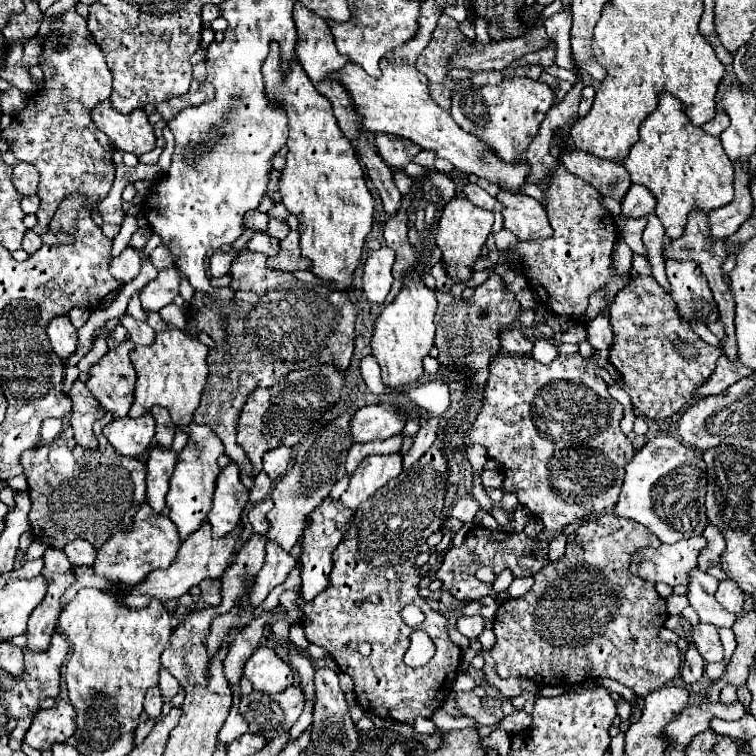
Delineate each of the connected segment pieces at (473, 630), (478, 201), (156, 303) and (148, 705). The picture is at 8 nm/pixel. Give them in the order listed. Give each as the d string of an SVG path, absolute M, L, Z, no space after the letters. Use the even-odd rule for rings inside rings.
M475 614L475 616L461 616L461 618L457 618L457 630L463 634L463 636L467 636L469 640L473 640L473 638L477 638L481 632L483 632L483 628L485 628L485 620L479 616L479 614Z
M467 184L467 186L463 188L463 196L465 196L467 200L471 200L475 206L483 208L483 210L489 210L489 212L501 212L501 210L503 210L503 204L501 204L497 198L491 198L491 196L487 194L487 190L483 190L483 188L477 186L477 184Z
M175 268L161 270L159 276L141 290L141 308L145 312L159 312L163 306L171 304L173 298L179 294L179 282L181 278Z
M153 686L147 690L145 694L145 702L143 702L143 708L145 712L151 716L151 718L157 718L161 714L161 706L163 706L163 698L159 694L159 688Z

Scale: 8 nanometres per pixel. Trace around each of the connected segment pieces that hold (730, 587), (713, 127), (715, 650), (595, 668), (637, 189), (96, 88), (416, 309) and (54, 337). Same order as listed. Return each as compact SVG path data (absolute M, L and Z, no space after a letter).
M721 580L719 588L715 592L715 600L727 610L727 612L741 612L743 610L743 590L735 580Z
M717 112L717 116L715 116L711 122L703 124L701 128L703 128L707 134L711 134L711 136L719 138L719 136L721 136L721 132L723 132L727 126L729 126L729 118L727 118L723 112Z
M699 624L693 630L693 640L695 640L697 652L703 656L705 662L721 662L723 660L723 646L721 646L715 626Z
M603 514L595 520L597 522L589 520L575 530L575 540L567 544L561 560L549 562L543 570L533 574L535 582L521 598L501 602L493 624L497 642L491 650L501 678L525 676L539 686L573 686L583 684L585 680L611 678L631 688L637 696L647 696L679 674L681 656L675 642L663 642L659 638L659 632L669 618L667 602L659 596L655 584L629 572L637 548L659 548L661 542L649 530L635 522L627 522L625 518Z
M631 184L627 196L621 202L623 206L623 216L627 218L641 218L641 216L649 216L655 210L655 198L653 194L639 184Z
M73 8L61 14L51 24L51 28L53 32L49 40L45 42L45 48L41 54L41 70L45 74L43 88L37 92L37 96L33 96L33 102L27 102L27 106L19 114L13 116L11 126L5 128L1 136L7 142L9 150L21 162L33 164L39 172L39 190L37 190L37 196L41 200L41 206L37 212L39 224L49 224L59 204L75 192L87 198L87 210L93 212L99 206L99 202L107 196L107 192L111 190L111 184L115 178L115 164L111 160L113 146L109 138L91 120L91 110L97 104L105 102L111 94L111 72L105 64L103 52L95 48L95 40L91 38L87 30L87 19L79 16Z
M417 272L403 284L401 292L395 296L391 304L383 308L375 322L371 348L373 356L377 358L385 386L405 386L423 376L423 356L429 354L435 338L435 324L433 316L437 310L435 292L423 284Z
M55 316L47 328L49 342L55 354L65 360L77 350L77 328L71 324L67 316Z

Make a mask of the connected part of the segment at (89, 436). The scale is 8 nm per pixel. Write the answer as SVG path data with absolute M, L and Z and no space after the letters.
M81 380L73 382L73 388L67 392L67 396L73 402L73 410L71 410L71 426L75 430L75 442L83 448L93 450L99 442L93 436L93 422L97 422L99 418L103 418L105 408L95 402L95 396L87 390L87 386Z

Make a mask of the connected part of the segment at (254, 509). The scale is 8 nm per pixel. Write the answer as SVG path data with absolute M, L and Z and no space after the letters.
M261 500L259 504L255 504L255 506L251 506L251 508L247 510L245 516L247 516L247 520L251 522L255 534L261 534L261 536L267 534L267 530L269 530L267 512L269 512L269 510L271 510L271 500Z

